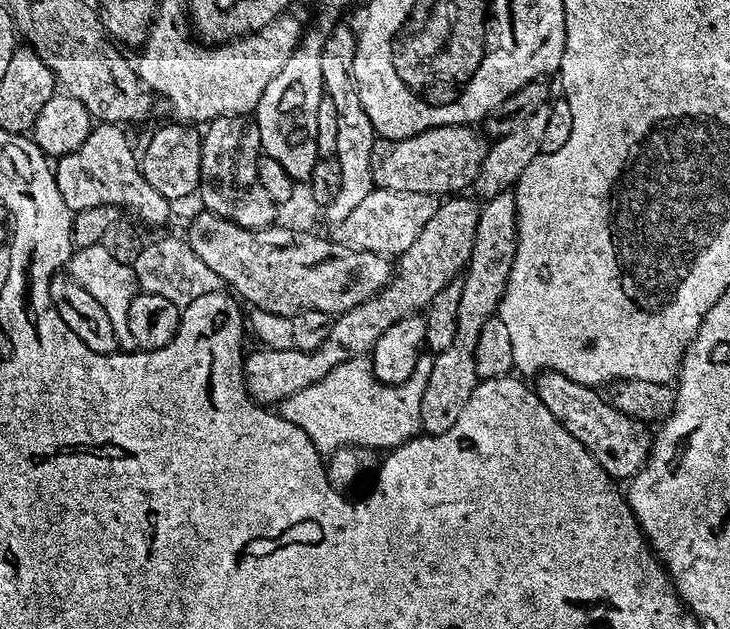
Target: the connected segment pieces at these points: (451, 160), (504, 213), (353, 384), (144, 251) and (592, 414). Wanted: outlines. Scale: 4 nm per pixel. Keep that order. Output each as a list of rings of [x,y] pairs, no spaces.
[[[468,126],[431,128],[405,140],[381,143],[381,148],[379,145],[370,157],[371,183],[391,192],[430,194],[437,198],[459,193],[459,188],[467,184],[469,187],[475,179],[482,159],[481,137],[476,137],[472,130]]]
[[[499,192],[489,197],[479,209],[478,222],[474,230],[474,245],[468,264],[462,274],[462,288],[458,291],[461,309],[486,318],[497,311],[504,290],[506,269],[511,267],[514,251],[514,198],[511,193]]]
[[[367,359],[347,360],[330,370],[326,378],[314,382],[314,386],[306,386],[306,390],[286,398],[278,411],[291,427],[302,430],[321,454],[349,446],[391,450],[417,435],[417,408],[424,379],[423,375],[413,374],[399,386],[382,384],[372,375]]]
[[[181,239],[143,245],[138,258],[130,265],[130,270],[136,279],[139,291],[166,298],[167,301],[174,302],[178,308],[183,308],[195,299],[202,298],[204,294],[219,292],[224,286],[218,274],[206,266],[200,258],[192,255]]]
[[[544,370],[541,373],[541,376],[536,380],[536,388],[534,388],[534,395],[540,400],[541,409],[563,429],[574,444],[585,448],[589,452],[596,465],[609,478],[616,482],[619,482],[619,480],[624,482],[643,469],[644,462],[647,460],[650,451],[650,436],[649,433],[646,434],[640,429],[643,427],[637,421],[631,420],[626,414],[619,412],[601,395],[599,397],[594,393],[597,391],[594,391],[591,387],[578,384],[565,376],[559,376],[556,372]]]

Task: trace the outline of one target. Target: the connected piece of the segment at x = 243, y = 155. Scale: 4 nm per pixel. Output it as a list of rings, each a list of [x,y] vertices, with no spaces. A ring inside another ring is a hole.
[[[223,116],[208,121],[200,141],[200,186],[198,197],[213,216],[242,228],[271,228],[278,205],[260,185],[257,168],[260,137],[243,116]]]

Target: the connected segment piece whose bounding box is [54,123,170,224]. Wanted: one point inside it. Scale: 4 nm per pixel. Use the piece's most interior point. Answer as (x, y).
(103, 170)

